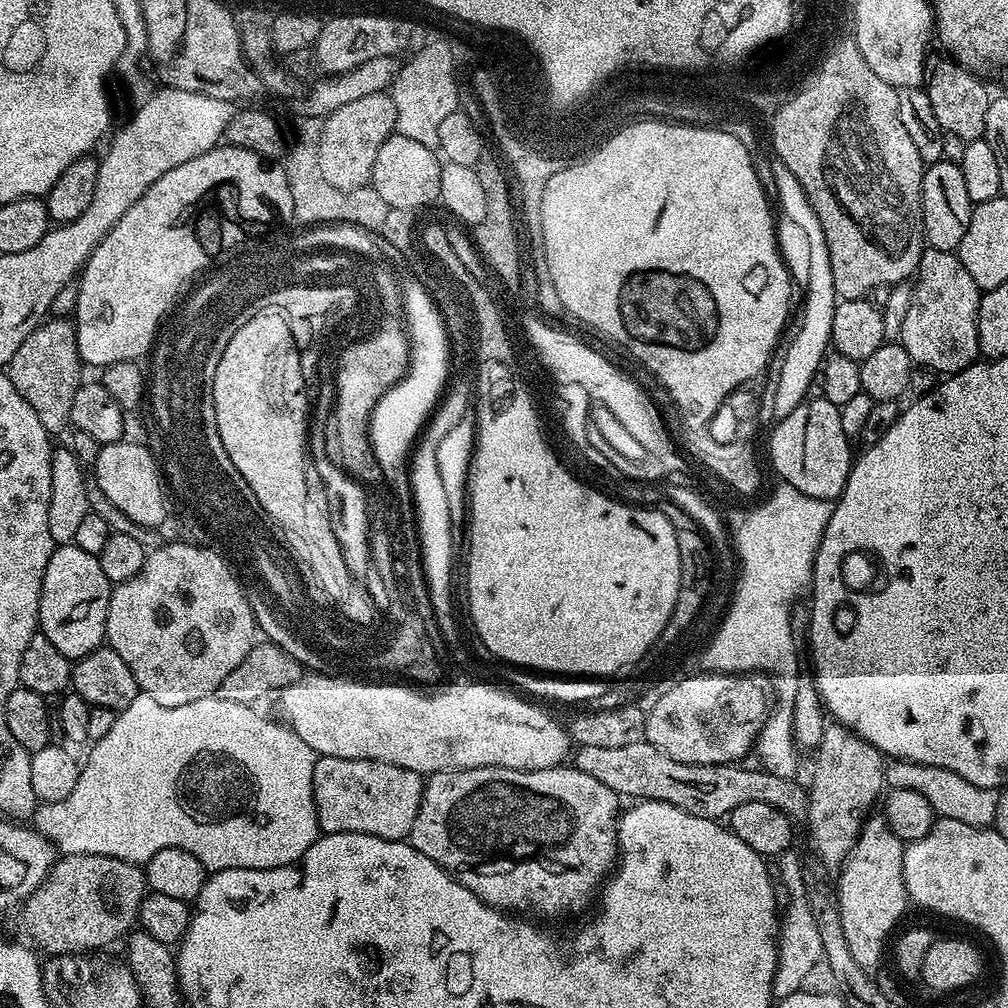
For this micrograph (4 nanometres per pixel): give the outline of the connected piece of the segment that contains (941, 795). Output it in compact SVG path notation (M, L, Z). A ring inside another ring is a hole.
M901 760L887 765L886 780L893 789L912 788L920 792L930 802L937 817L954 818L958 822L966 822L968 826L975 828L995 825L1000 792L995 788L976 786L974 782L968 782L966 778L962 778L962 774L956 774L954 770Z

